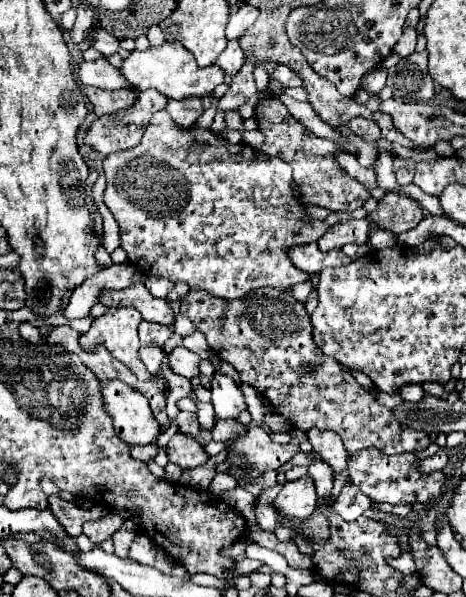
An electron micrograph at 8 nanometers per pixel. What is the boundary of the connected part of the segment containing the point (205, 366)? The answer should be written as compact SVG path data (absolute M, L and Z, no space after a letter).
M201 361L201 365L199 365L199 379L201 379L201 385L205 387L205 389L209 389L211 387L211 375L215 373L215 369L213 369L213 365L209 363L209 361Z

